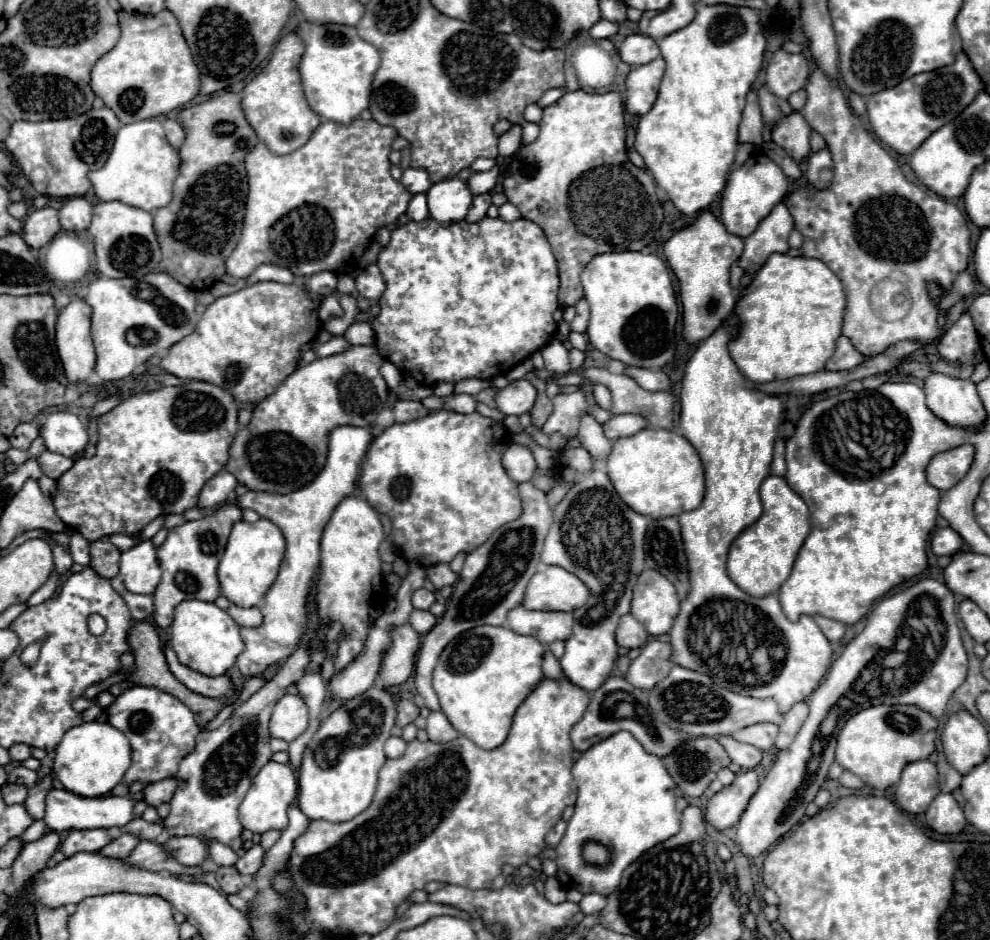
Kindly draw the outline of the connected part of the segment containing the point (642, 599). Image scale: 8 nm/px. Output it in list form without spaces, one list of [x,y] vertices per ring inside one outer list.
[[[654,569],[640,573],[632,597],[632,615],[658,637],[672,629],[676,613],[680,611],[680,599],[674,585]]]

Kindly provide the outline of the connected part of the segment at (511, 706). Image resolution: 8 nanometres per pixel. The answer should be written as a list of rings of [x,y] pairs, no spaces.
[[[480,625],[476,629],[464,631],[456,641],[450,641],[440,655],[440,661],[434,669],[434,689],[438,693],[442,713],[448,717],[452,727],[480,745],[482,749],[496,749],[500,747],[510,731],[512,717],[518,709],[518,705],[528,697],[528,693],[540,683],[544,677],[540,665],[542,665],[542,655],[546,647],[536,641],[534,637],[518,635],[512,633],[508,627],[492,627],[492,625]]]

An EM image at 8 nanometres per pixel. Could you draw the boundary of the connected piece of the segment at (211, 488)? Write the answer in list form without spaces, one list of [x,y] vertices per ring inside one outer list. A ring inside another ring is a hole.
[[[220,471],[216,473],[216,477],[212,477],[204,489],[200,491],[200,497],[198,497],[198,507],[208,507],[208,509],[214,509],[218,505],[224,505],[230,497],[234,497],[234,487],[236,487],[236,477],[232,477],[232,473],[228,471]]]

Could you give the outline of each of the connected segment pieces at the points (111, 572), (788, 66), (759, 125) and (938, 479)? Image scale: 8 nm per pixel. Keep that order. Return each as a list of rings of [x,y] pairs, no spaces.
[[[94,541],[90,543],[90,567],[104,579],[112,579],[118,573],[120,551],[110,541]]]
[[[778,49],[766,67],[766,87],[772,95],[786,99],[790,93],[802,89],[808,83],[810,65],[802,53],[790,55]]]
[[[750,91],[744,113],[742,113],[742,123],[738,129],[738,143],[760,145],[762,129],[764,129],[764,123],[762,123],[762,115],[760,115],[760,107],[758,107],[758,95],[754,91]]]
[[[964,443],[956,449],[938,453],[926,469],[928,483],[940,491],[954,487],[958,481],[964,479],[964,475],[972,467],[972,457],[974,457],[972,443]]]

